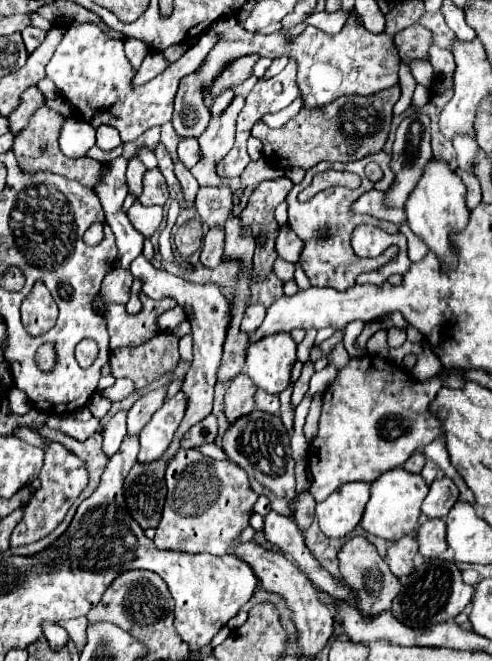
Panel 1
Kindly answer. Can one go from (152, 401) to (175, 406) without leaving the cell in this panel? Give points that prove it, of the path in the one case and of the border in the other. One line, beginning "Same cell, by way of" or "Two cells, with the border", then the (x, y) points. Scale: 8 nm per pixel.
Two cells, with the border (139, 435), (140, 431), (152, 418), (152, 415), (162, 407), (165, 401)

